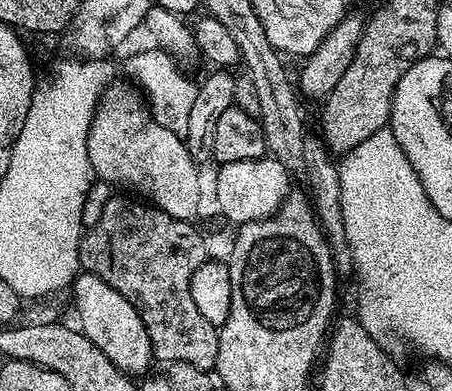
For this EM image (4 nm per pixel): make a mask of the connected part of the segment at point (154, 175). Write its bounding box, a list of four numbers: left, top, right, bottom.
[87,82,201,221]

